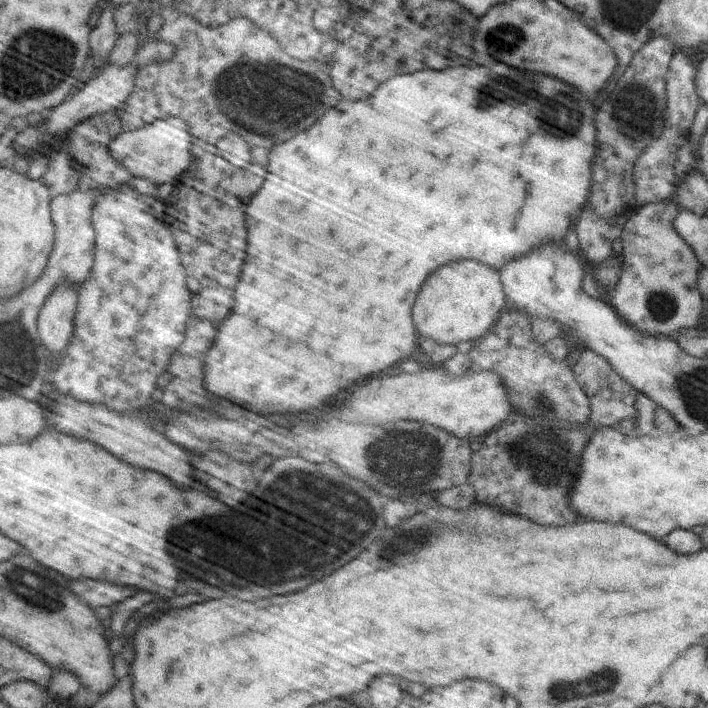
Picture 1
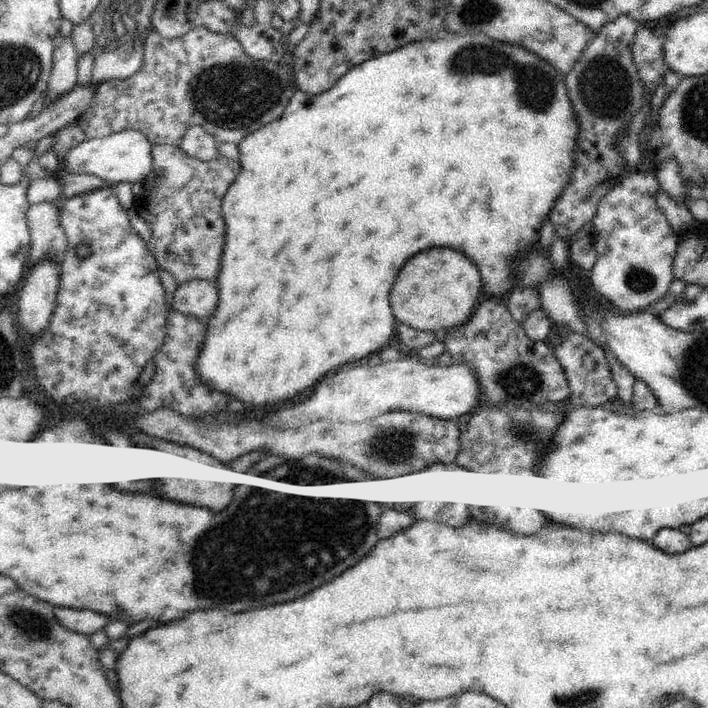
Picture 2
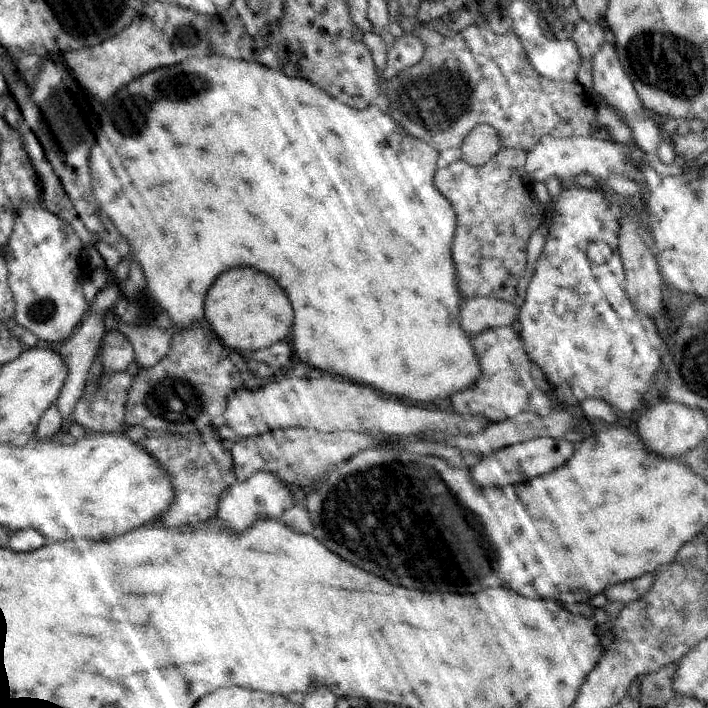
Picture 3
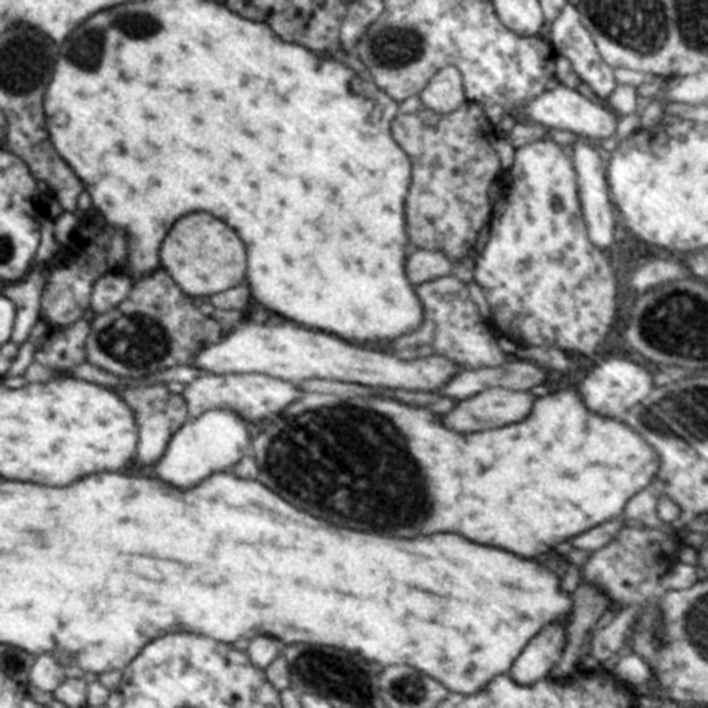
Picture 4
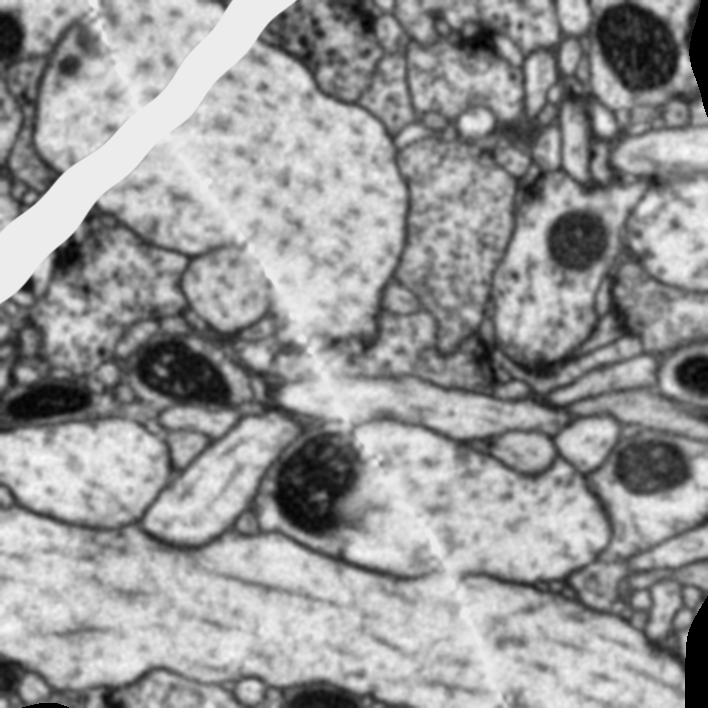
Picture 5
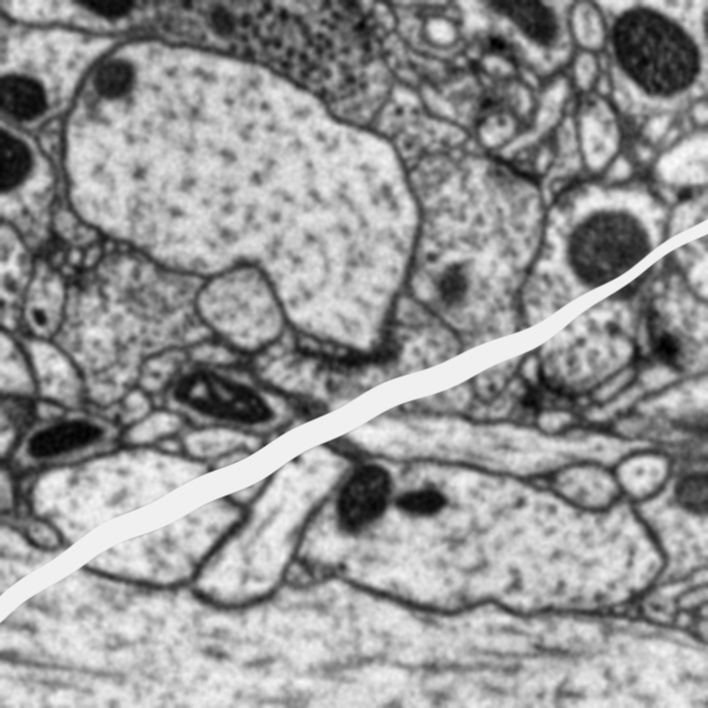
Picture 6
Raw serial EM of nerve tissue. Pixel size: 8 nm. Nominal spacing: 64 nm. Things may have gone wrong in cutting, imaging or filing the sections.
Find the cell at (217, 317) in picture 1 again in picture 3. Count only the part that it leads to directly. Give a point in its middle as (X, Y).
(479, 314)

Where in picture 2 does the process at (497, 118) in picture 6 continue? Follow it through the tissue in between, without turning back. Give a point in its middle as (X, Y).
(197, 144)

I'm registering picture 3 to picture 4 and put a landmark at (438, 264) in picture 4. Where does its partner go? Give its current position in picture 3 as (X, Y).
(481, 316)

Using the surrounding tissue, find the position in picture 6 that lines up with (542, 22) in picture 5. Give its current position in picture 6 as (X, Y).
(552, 30)

